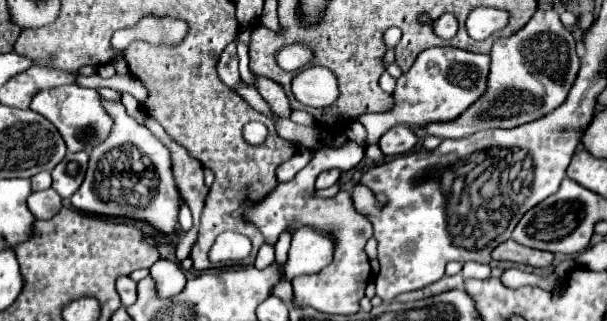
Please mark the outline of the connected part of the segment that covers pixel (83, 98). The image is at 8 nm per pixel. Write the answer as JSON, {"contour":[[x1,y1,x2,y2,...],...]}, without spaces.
{"contour":[[78,84,42,90,34,96,30,108,34,112,42,114,44,118,48,118,58,128,58,132,62,134,70,152,84,150,90,154,94,146,102,144,110,136,110,130,114,124,114,120,108,116,108,112,102,106,100,94,96,90,82,88]]}

